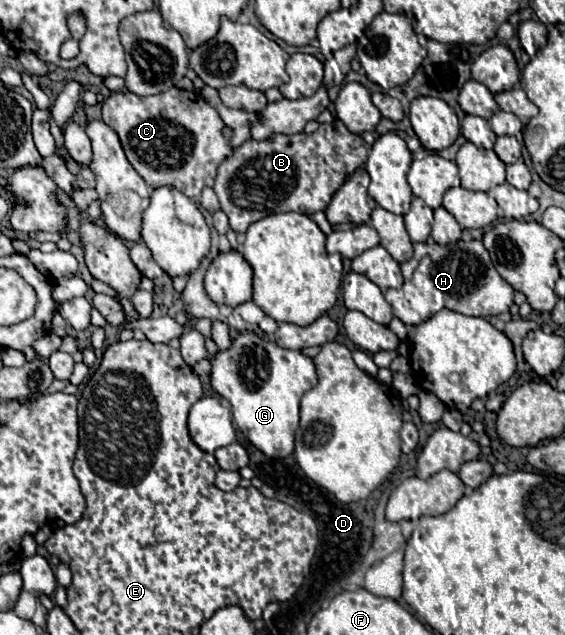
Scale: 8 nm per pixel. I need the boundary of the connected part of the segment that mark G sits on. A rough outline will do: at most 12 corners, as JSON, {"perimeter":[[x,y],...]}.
{"perimeter":[[240,333],[212,389],[266,457],[294,453],[314,361]]}

